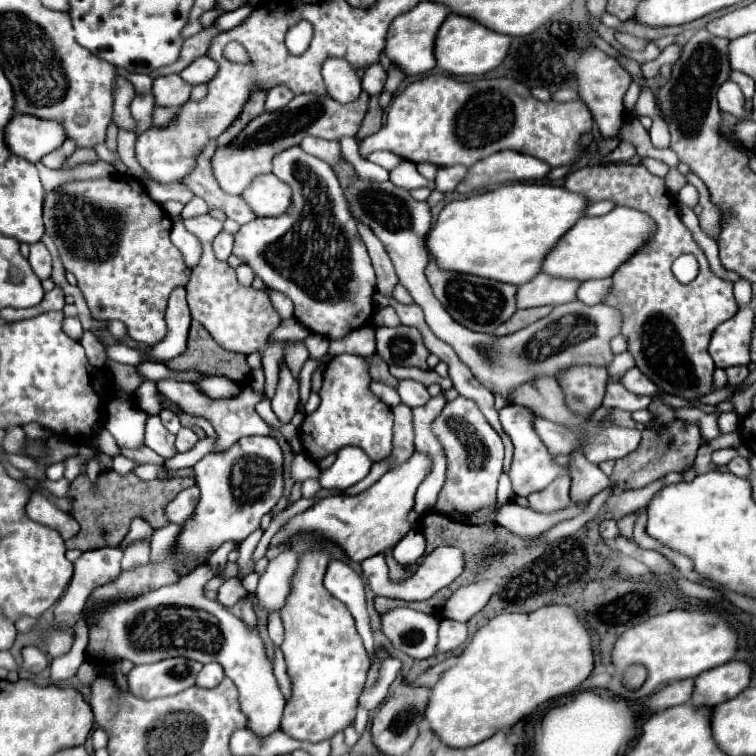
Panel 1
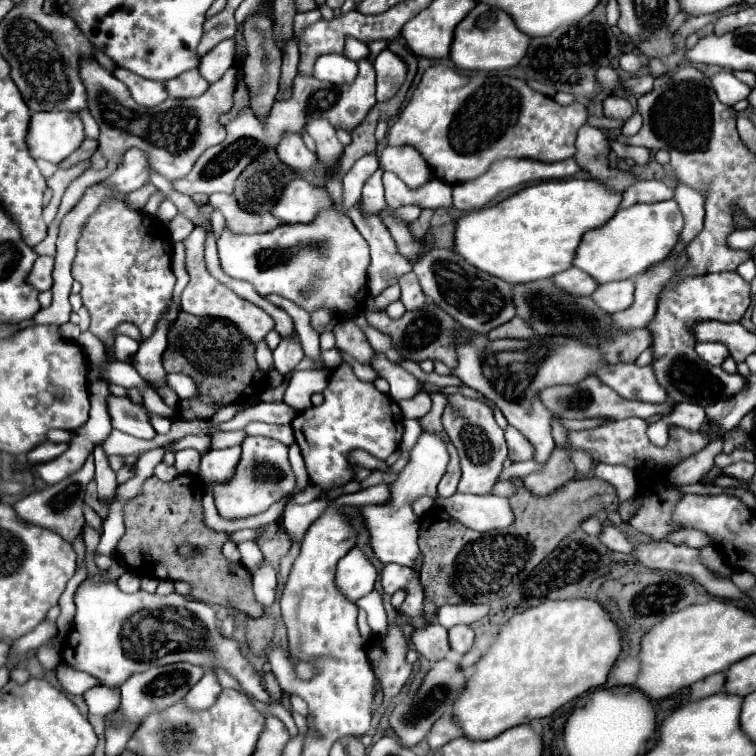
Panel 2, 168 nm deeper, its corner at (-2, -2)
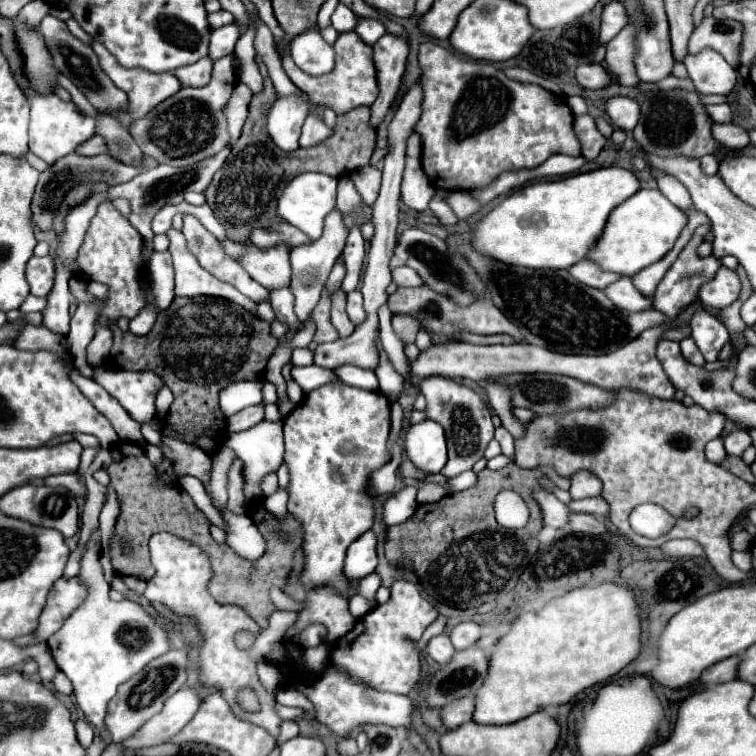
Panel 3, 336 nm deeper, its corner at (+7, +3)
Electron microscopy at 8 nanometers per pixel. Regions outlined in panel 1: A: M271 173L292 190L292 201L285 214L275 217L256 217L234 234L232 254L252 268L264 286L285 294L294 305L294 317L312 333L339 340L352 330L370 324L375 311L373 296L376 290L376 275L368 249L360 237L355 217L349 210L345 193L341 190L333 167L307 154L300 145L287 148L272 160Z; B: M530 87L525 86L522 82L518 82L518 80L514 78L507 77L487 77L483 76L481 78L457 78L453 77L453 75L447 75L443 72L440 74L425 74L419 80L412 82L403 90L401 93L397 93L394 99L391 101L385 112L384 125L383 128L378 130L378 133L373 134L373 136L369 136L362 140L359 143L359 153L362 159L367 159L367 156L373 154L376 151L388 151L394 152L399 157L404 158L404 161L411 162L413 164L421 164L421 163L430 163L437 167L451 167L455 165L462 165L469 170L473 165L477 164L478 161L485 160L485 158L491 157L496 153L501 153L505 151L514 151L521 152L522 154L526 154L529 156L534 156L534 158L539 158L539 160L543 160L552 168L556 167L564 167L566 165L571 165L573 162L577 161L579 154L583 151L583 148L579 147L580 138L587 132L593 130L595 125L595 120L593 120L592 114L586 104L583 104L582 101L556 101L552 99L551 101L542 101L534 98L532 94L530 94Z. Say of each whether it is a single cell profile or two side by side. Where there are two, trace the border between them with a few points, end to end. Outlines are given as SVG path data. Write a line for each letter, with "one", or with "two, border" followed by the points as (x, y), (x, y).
A: one
B: one

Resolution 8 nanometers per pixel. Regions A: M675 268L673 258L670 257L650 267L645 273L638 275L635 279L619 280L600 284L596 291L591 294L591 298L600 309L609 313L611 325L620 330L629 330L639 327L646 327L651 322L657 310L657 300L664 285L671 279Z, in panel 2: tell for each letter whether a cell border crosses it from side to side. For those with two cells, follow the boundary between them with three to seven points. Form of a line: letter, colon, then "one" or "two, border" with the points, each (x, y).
A: two, border (635, 280), (633, 300), (630, 305), (620, 311), (609, 314)

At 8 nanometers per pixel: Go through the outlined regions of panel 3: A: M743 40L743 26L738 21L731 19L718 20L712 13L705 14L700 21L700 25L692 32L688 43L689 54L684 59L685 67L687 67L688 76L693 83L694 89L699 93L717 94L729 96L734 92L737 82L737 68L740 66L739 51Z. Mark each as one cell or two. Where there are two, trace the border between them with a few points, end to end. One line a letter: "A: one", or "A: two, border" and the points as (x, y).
A: two, border (689, 54), (697, 53), (708, 46), (716, 50), (736, 68)

